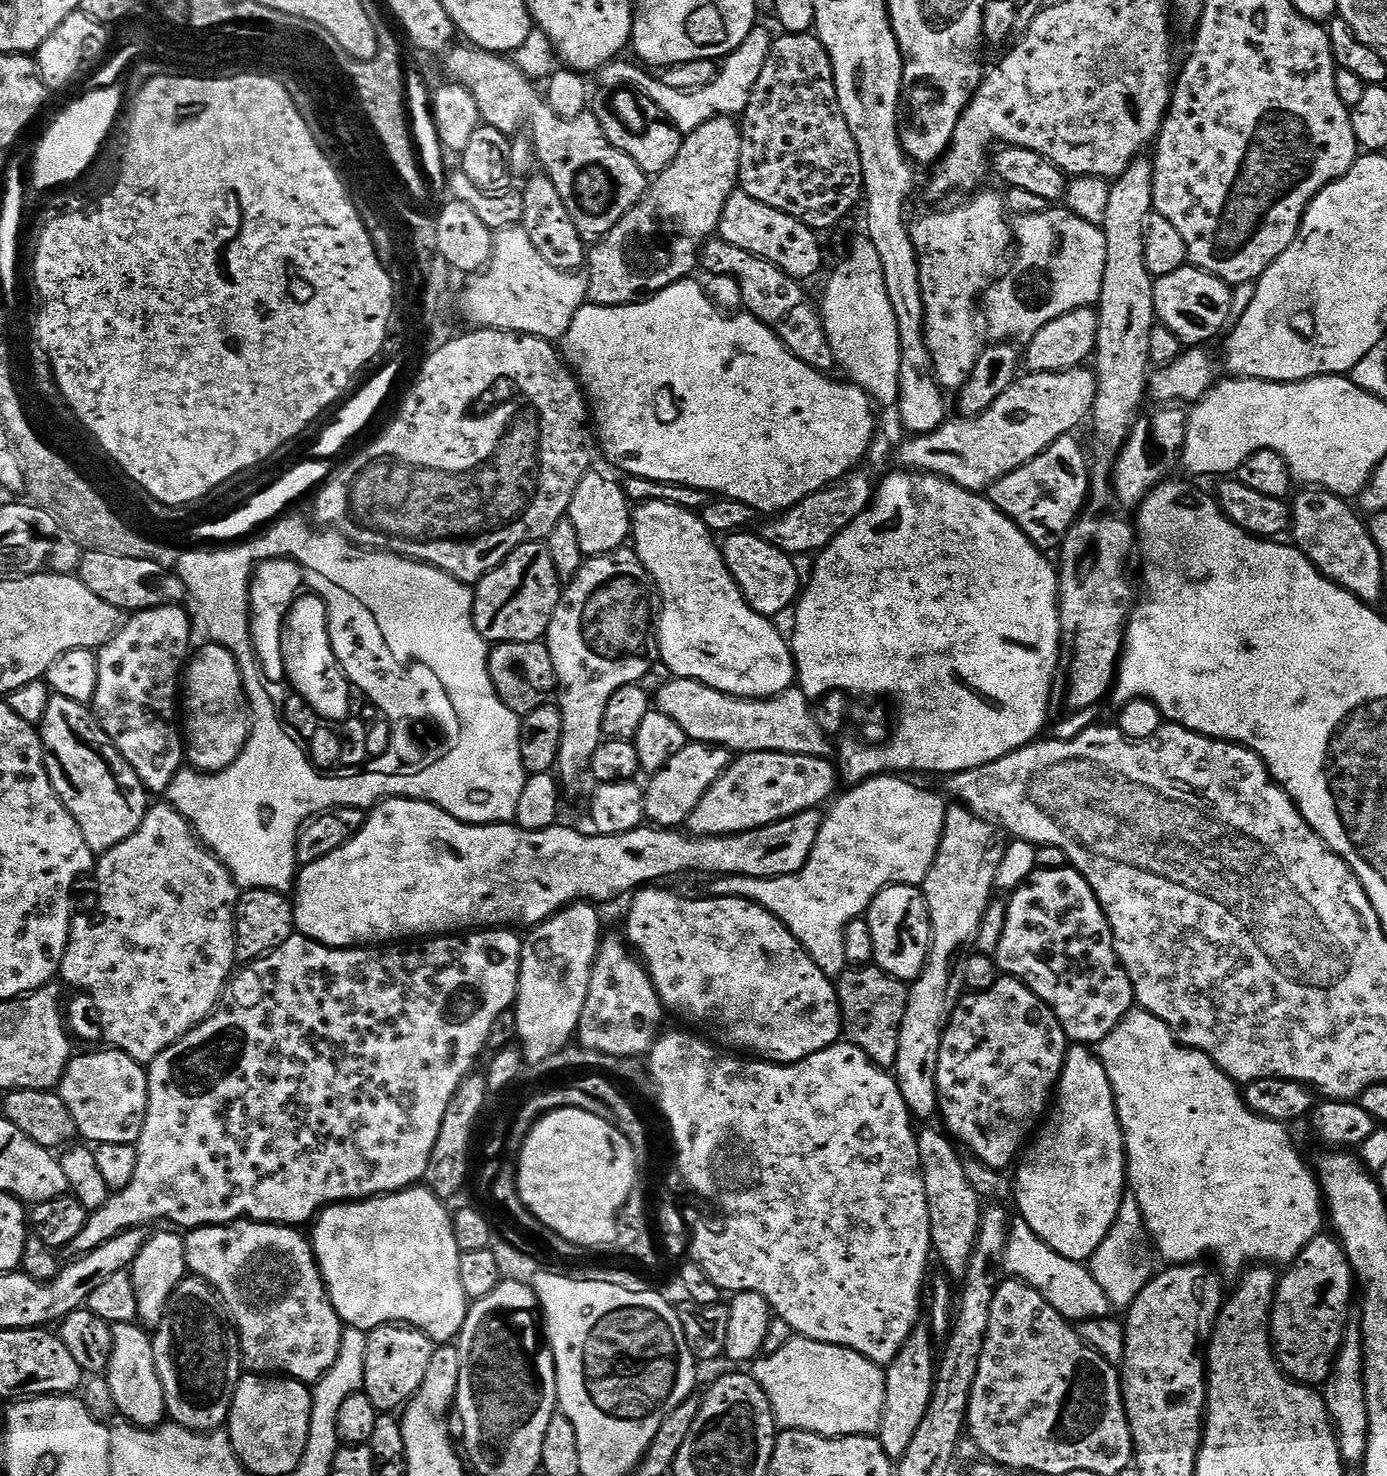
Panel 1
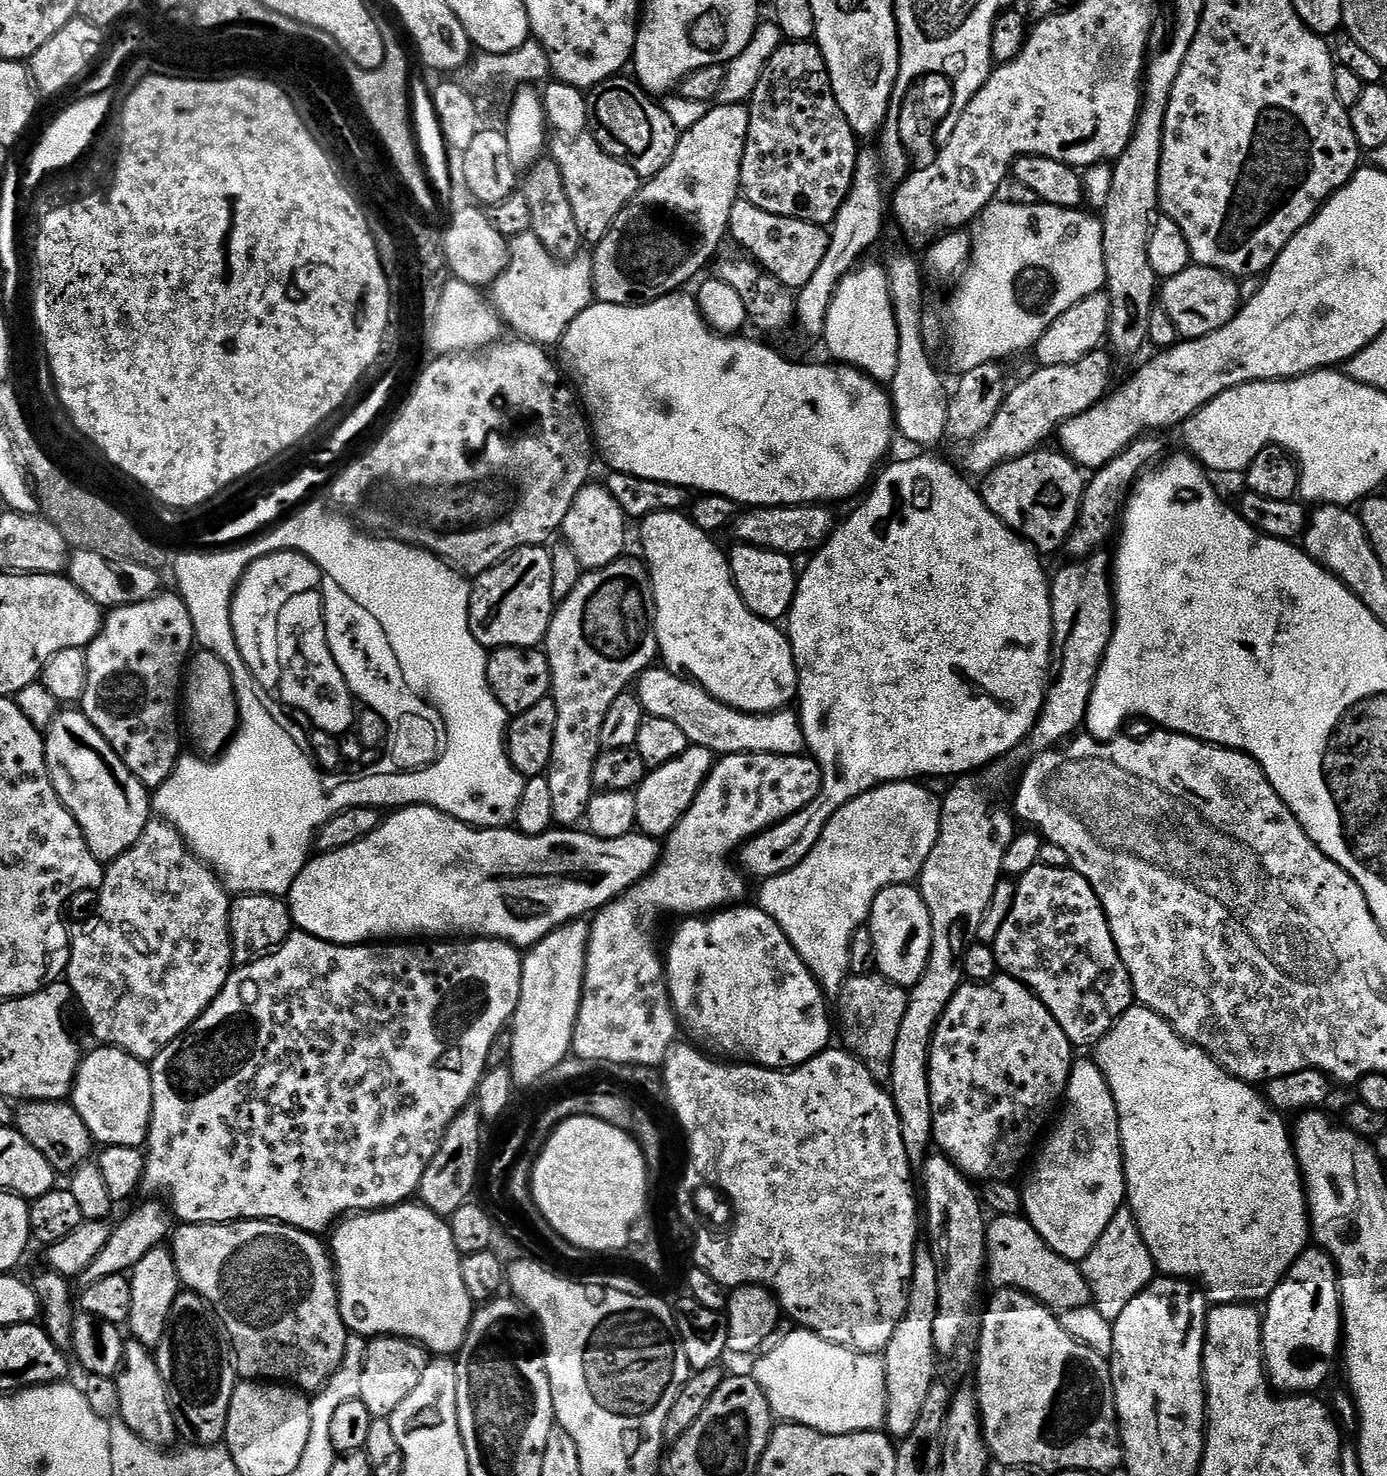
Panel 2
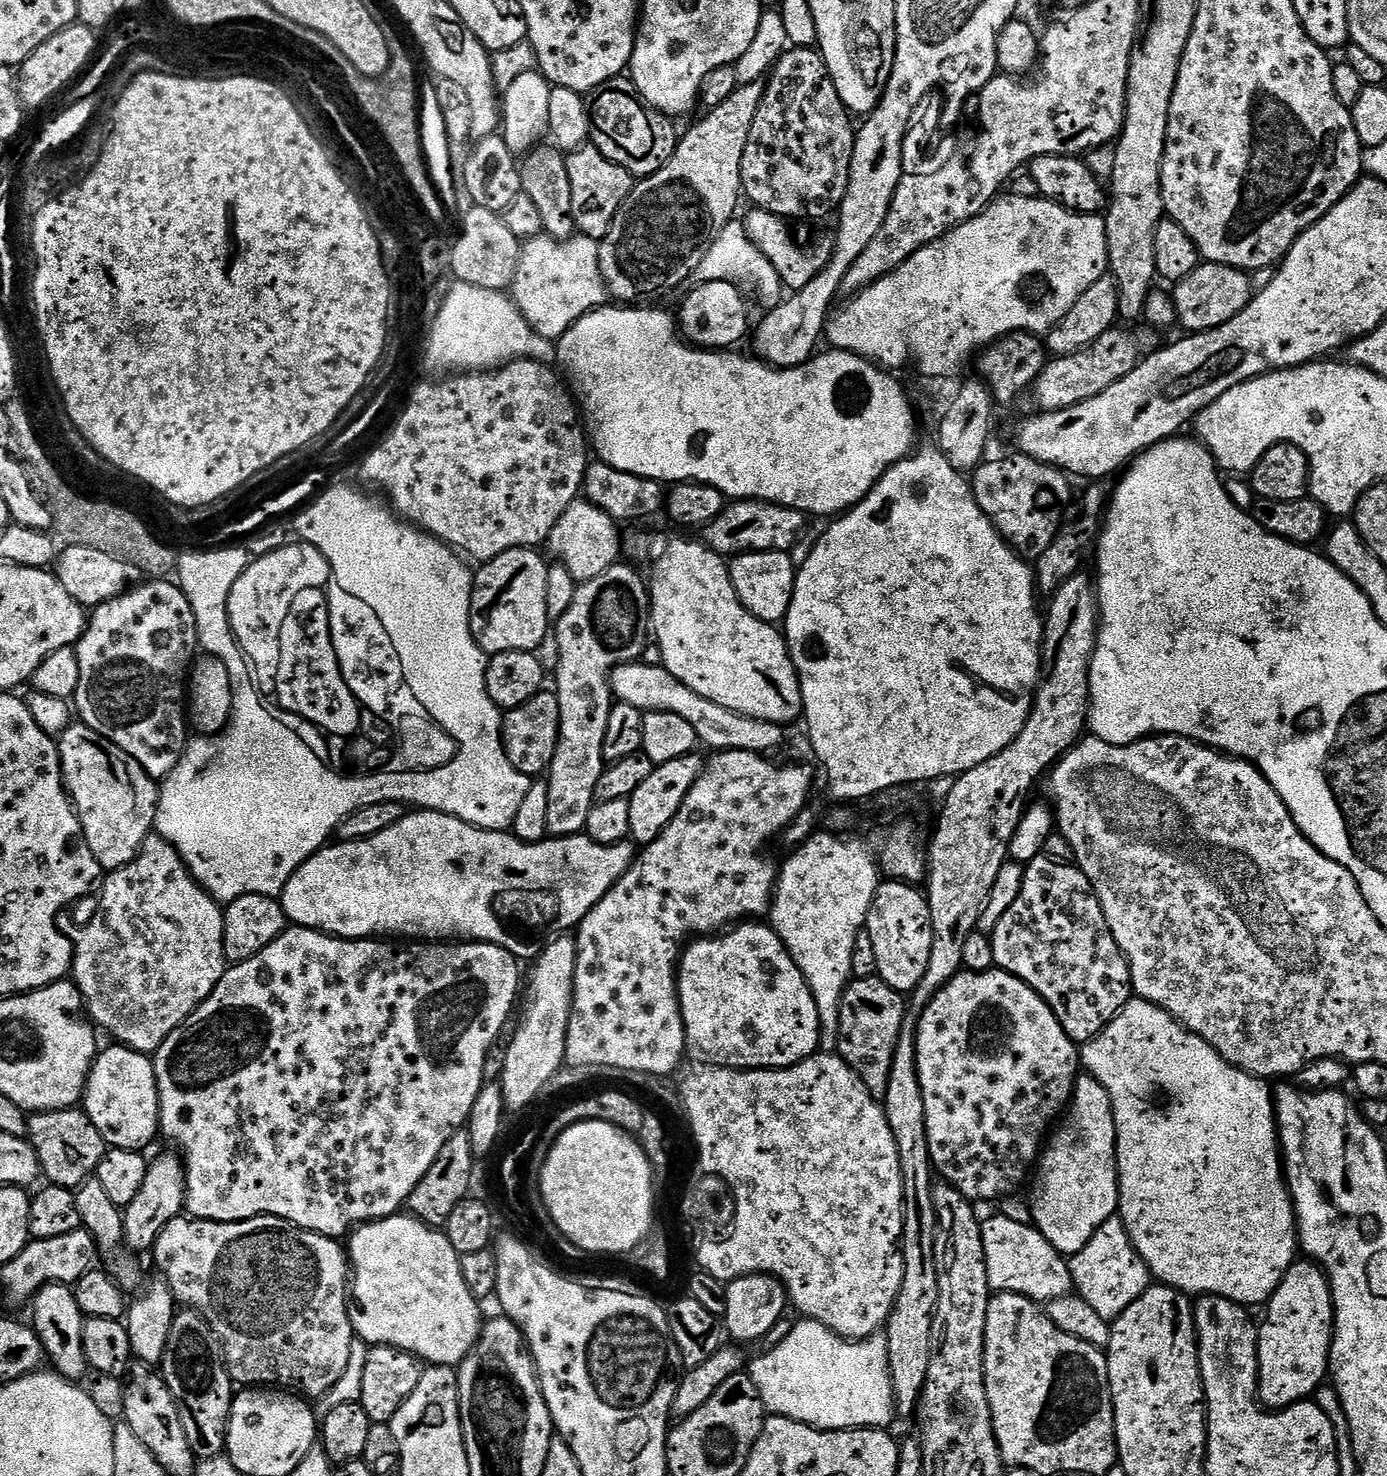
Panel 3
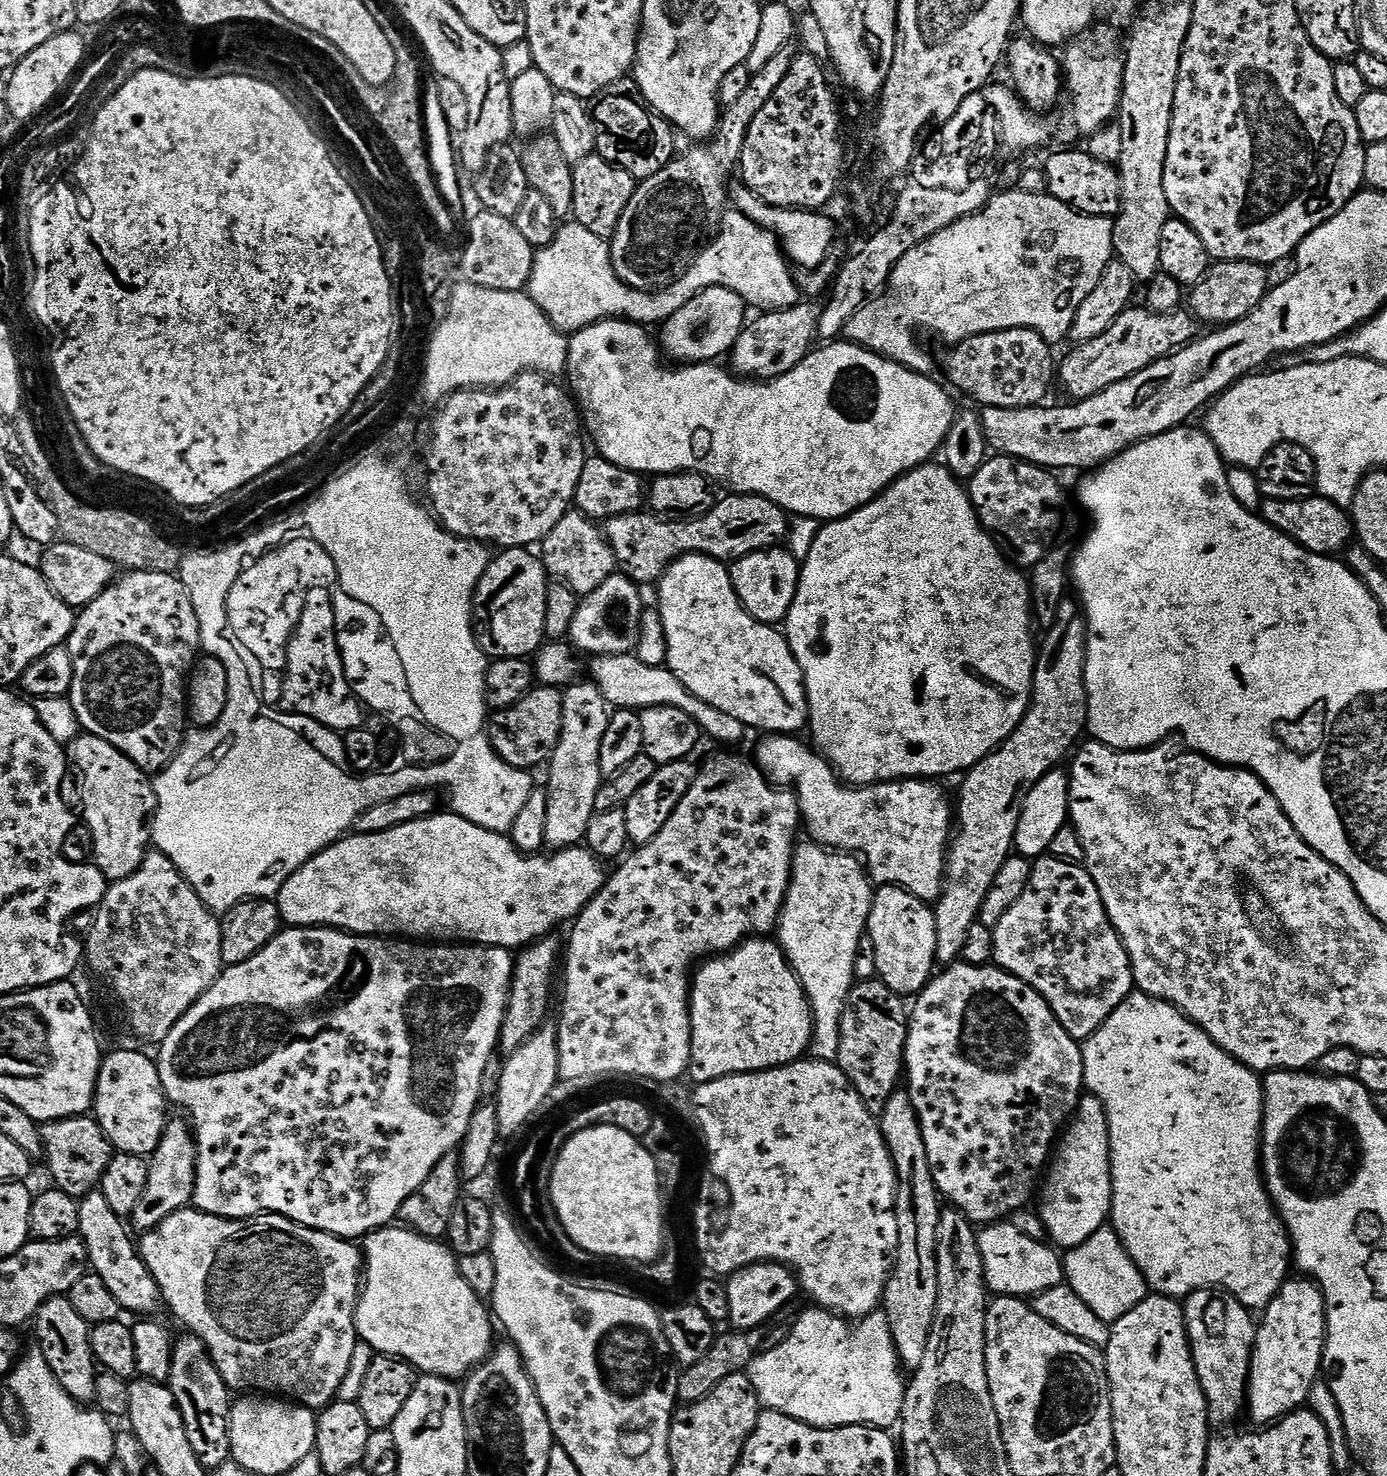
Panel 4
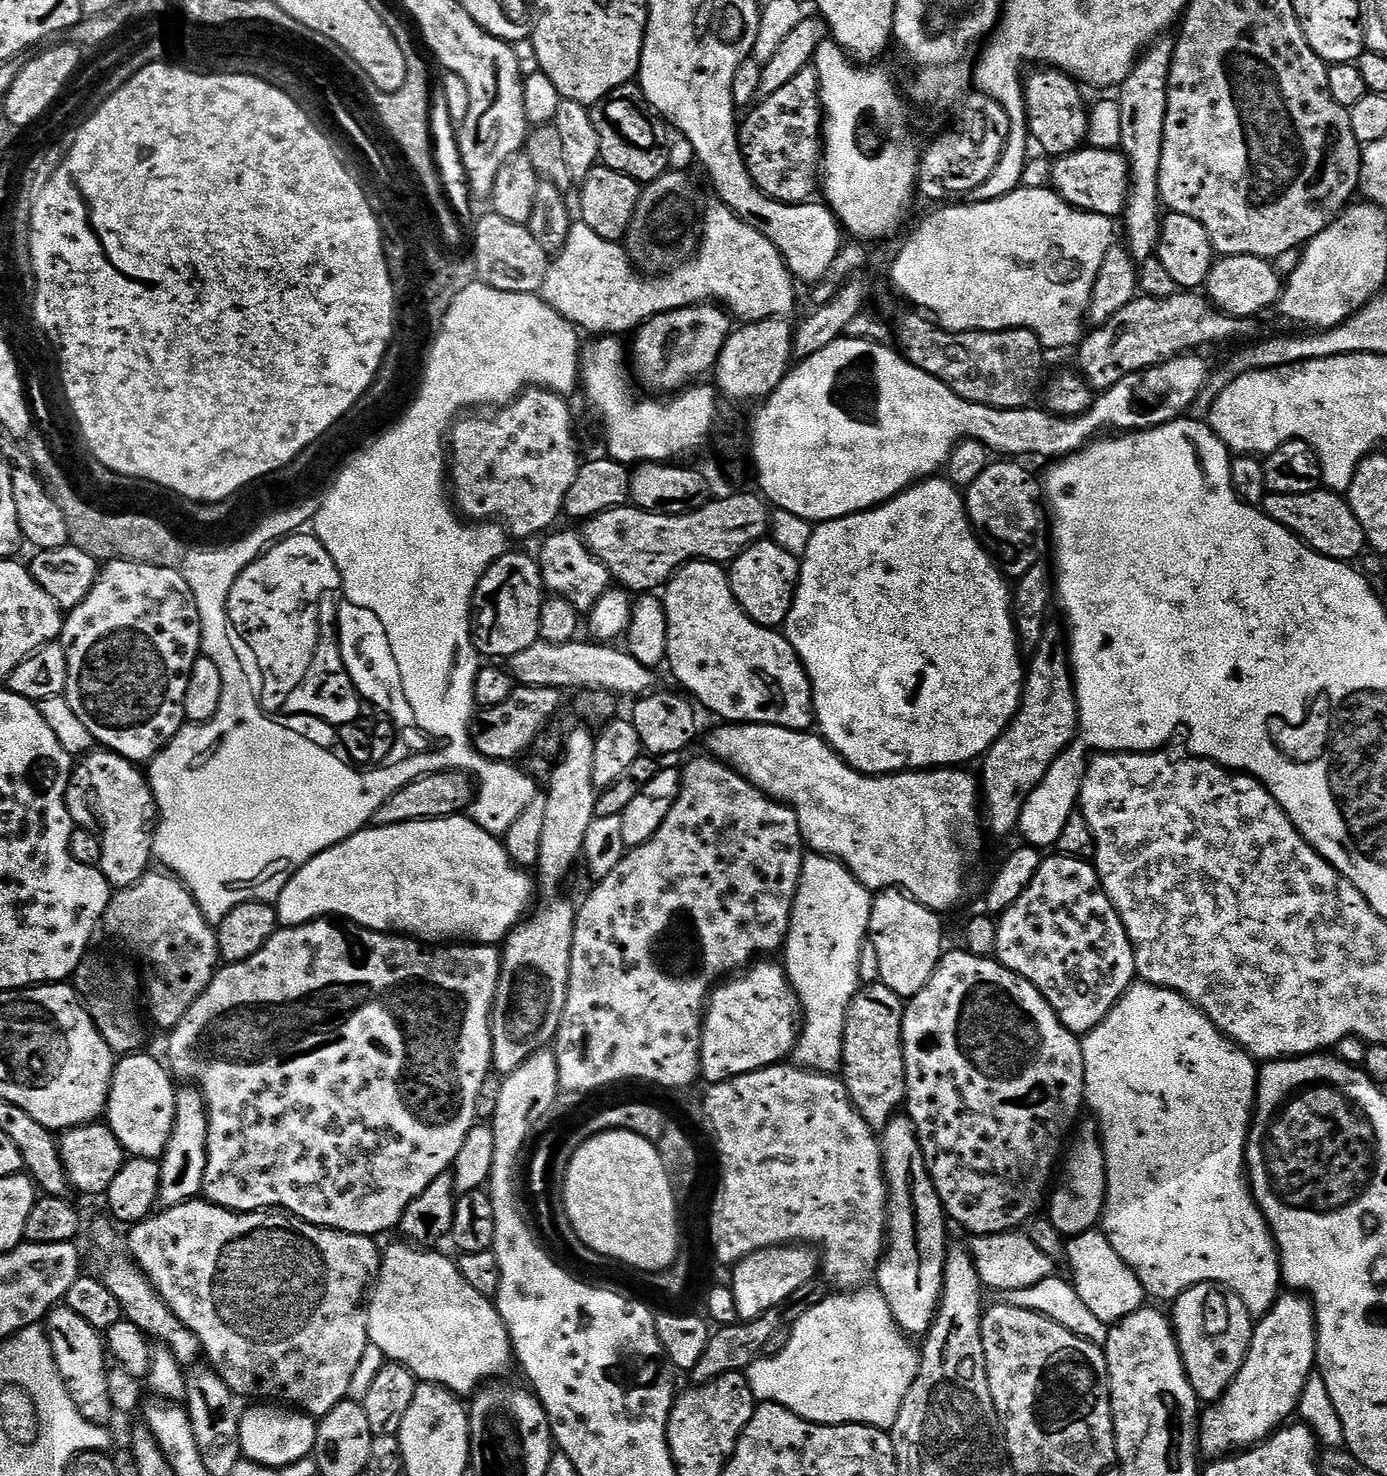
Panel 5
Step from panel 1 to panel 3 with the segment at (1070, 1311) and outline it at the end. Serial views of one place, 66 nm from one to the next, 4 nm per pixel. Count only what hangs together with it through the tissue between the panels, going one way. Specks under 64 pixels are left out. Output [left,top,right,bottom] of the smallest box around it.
[980,1214,1073,1306]

